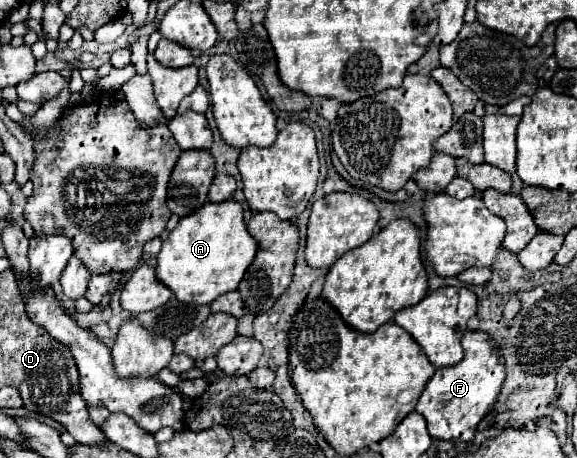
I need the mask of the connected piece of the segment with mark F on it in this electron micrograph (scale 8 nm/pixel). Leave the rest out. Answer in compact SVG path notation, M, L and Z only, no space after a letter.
M466 331L462 347L464 359L454 367L436 369L416 403L416 411L426 419L428 433L434 439L472 441L478 423L492 411L506 379L506 367L500 363L500 349L486 333Z

